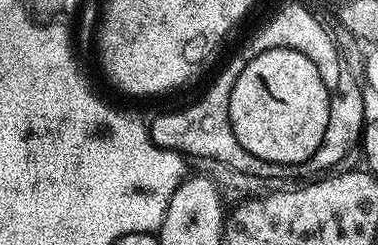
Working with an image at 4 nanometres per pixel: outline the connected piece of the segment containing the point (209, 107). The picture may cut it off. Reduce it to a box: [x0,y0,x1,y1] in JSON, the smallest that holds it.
[150,51,355,181]

